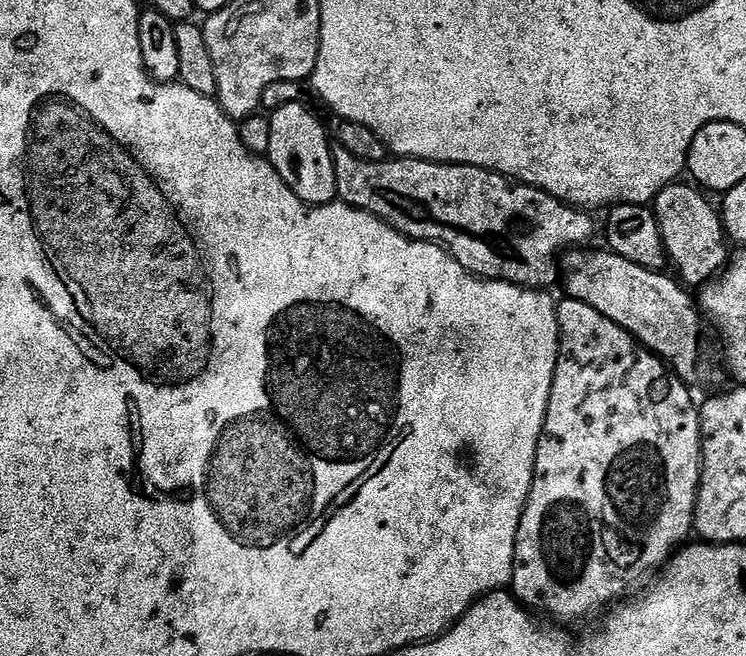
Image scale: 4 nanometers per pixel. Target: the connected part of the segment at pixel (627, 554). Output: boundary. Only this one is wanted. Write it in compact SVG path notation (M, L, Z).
M571 298L561 299L556 305L560 353L552 375L550 402L544 419L544 432L538 442L536 465L528 504L518 526L516 539L516 565L512 571L511 591L521 604L529 609L541 608L553 616L553 621L572 626L575 620L588 620L604 612L619 596L628 596L647 576L655 577L664 565L680 551L682 545L693 535L696 523L696 499L700 493L700 478L704 463L704 439L700 436L700 409L688 393L689 385L681 380L660 357L641 346L632 335L610 322L594 306Z

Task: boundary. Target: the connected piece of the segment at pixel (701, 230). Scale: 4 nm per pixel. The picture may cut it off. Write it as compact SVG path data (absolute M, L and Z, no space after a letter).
M673 182L659 192L652 203L667 259L676 266L677 275L688 286L701 287L720 274L730 258L727 233L719 211L708 202L709 197L695 185Z

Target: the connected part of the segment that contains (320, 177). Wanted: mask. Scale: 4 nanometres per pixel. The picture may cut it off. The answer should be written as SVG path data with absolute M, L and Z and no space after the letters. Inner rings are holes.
M307 103L283 104L281 108L275 109L270 116L270 150L267 159L274 166L274 170L298 194L302 203L309 206L323 206L331 204L337 199L336 175L334 174L334 162L332 161L333 145L330 143L329 133L326 131L322 120L319 120L310 109Z

